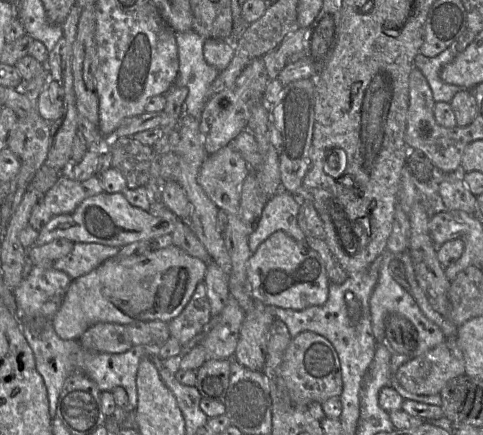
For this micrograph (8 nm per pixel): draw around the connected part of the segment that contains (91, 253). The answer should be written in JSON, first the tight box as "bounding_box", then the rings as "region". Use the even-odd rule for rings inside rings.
{"bounding_box":[50,243,119,280],"region":[[[74,243],[70,254],[53,261],[50,266],[65,272],[73,280],[88,274],[104,261],[117,256],[119,249],[100,243]]]}

